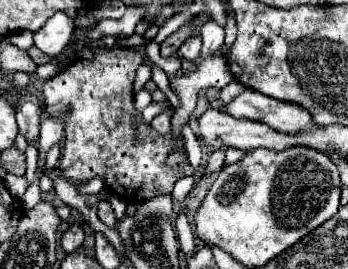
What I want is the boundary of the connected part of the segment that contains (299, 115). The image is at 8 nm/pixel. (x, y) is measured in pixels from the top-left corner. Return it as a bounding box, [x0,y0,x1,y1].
[224,88,316,134]

